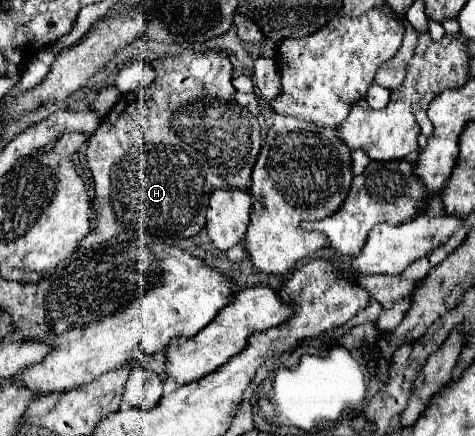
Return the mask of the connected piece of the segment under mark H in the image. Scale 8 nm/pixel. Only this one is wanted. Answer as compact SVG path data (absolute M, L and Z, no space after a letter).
M177 55L177 57L163 57L163 59L155 59L153 61L153 69L157 73L155 81L137 91L137 95L121 95L119 101L115 103L115 107L105 115L105 119L101 121L99 129L91 135L89 139L89 147L87 147L87 161L89 161L89 169L93 175L95 185L95 199L93 199L93 207L95 207L95 219L91 221L91 233L81 241L81 247L91 249L91 247L99 247L99 245L107 245L107 243L121 243L121 241L129 241L139 239L143 235L161 239L161 241L173 241L173 239L189 239L195 237L203 227L205 227L205 209L209 203L209 197L215 189L221 187L233 187L233 189L241 189L241 191L249 191L251 187L251 171L255 165L255 159L259 155L261 149L261 129L257 119L245 111L237 101L235 101L235 87L231 85L231 61L227 55Z

